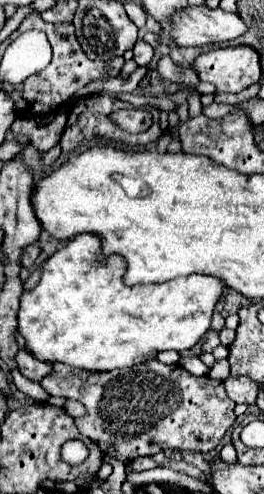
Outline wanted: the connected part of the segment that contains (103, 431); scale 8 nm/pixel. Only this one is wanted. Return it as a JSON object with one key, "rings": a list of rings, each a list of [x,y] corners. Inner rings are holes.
{"rings":[[[147,361],[135,367],[127,369],[115,369],[107,373],[97,373],[93,381],[93,373],[69,373],[61,375],[61,363],[53,365],[53,371],[49,377],[41,381],[41,387],[49,395],[59,395],[65,399],[75,399],[85,405],[85,415],[75,419],[75,425],[79,433],[89,437],[91,441],[97,441],[103,457],[117,457],[119,463],[133,461],[143,455],[155,455],[165,449],[185,449],[185,451],[199,451],[209,453],[219,447],[225,431],[235,423],[235,401],[231,401],[223,389],[221,381],[209,379],[209,377],[195,377],[187,373],[179,365],[163,365],[161,361]],[[79,381],[85,381],[85,389],[77,389],[75,385]]]}

